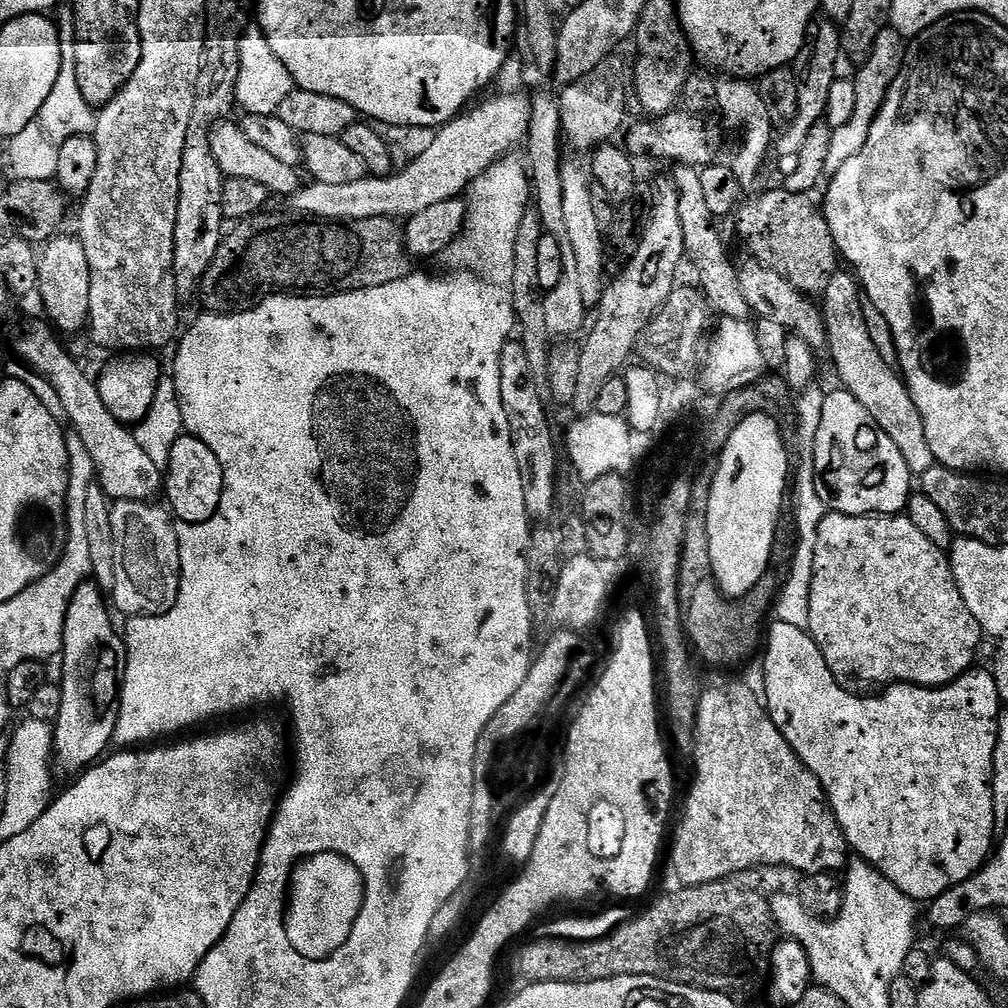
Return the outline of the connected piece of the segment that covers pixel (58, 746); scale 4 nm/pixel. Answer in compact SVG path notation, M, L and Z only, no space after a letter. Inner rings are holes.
M95 582L80 586L64 627L64 701L60 719L54 725L54 750L60 754L61 766L76 773L93 767L109 751L107 748L113 747L116 727L120 725L128 648L121 629L112 621L113 609L104 597L106 592Z

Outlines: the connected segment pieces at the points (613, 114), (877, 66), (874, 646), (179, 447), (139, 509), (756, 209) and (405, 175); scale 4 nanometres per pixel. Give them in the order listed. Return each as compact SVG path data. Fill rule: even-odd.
M620 54L608 56L590 74L567 85L559 93L560 116L563 135L578 148L597 150L615 136L625 131L628 120L628 96L630 100L630 68L624 65Z
M891 26L884 28L871 55L859 65L860 73L856 76L856 105L852 108L852 117L849 118L848 124L842 125L841 128L837 127L832 134L830 164L833 169L843 168L846 161L857 156L866 146L876 115L880 113L888 98L888 91L897 84L905 71L906 61L909 59L908 44L909 41L901 32Z
M829 511L825 515L824 520L820 524L818 530L818 542L816 543L816 553L814 554L814 570L812 571L812 589L810 590L810 622L807 631L812 633L812 637L816 639L816 645L822 650L822 654L826 658L826 662L830 666L830 670L836 679L841 682L849 682L848 680L861 680L864 684L884 684L880 686L891 686L893 684L919 684L922 688L942 688L946 684L953 684L958 677L964 675L973 667L972 664L976 660L976 651L980 648L980 639L982 633L980 631L980 623L974 618L974 614L970 614L970 610L966 606L966 602L962 598L962 594L956 585L956 579L952 573L952 566L949 557L946 555L945 549L934 546L934 542L930 542L930 538L926 538L926 534L922 534L922 530L918 530L918 526L914 526L914 522L908 519L904 514L893 514L891 516L847 516L841 512Z
M180 436L166 465L166 496L167 492L167 503L181 525L210 522L210 518L214 518L220 509L224 497L224 471L222 462L218 462L218 454L214 454L214 450L210 450L210 446L196 436Z
M117 500L111 509L113 530L119 536L122 564L112 592L117 613L125 612L125 617L161 616L166 614L180 598L181 561L180 534L177 521L167 507L159 508L159 503L146 500Z
M781 190L781 192L768 192L764 197L754 201L753 204L749 204L749 202L745 203L743 207L739 209L738 217L740 216L740 221L737 222L736 228L738 231L740 231L741 238L744 239L746 243L748 243L748 248L750 251L752 251L751 259L753 261L763 264L765 268L774 270L778 274L782 274L791 284L795 286L795 288L797 288L799 292L805 294L813 294L812 292L816 292L816 294L822 294L826 290L826 286L830 286L830 280L833 274L835 274L841 267L842 257L840 253L836 251L834 234L830 230L828 220L823 214L821 205L817 203L817 201L815 204L812 199L813 197L807 192L789 192L787 190Z
M504 96L501 100L492 100L486 103L484 106L478 107L474 112L473 110L465 111L463 114L456 117L449 124L444 125L443 128L439 129L435 133L436 136L432 140L432 145L421 154L420 157L413 159L411 163L407 165L403 170L397 171L395 174L390 176L373 176L369 175L367 178L359 180L358 182L350 182L346 186L326 186L325 184L318 184L315 182L309 183L306 187L303 187L295 196L291 197L290 204L293 204L295 211L297 213L303 214L305 216L316 216L319 220L361 220L362 218L378 218L379 216L387 216L389 218L411 218L412 216L418 214L422 210L427 210L430 206L438 206L438 202L446 202L447 200L454 200L463 197L465 193L471 189L472 185L476 183L480 176L485 176L491 168L500 160L511 157L512 152L516 147L523 145L528 138L528 127L532 121L532 109L534 107L533 101L528 101L524 96Z

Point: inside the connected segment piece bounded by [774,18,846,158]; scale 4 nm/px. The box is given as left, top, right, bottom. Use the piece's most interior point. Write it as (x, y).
(819, 80)

